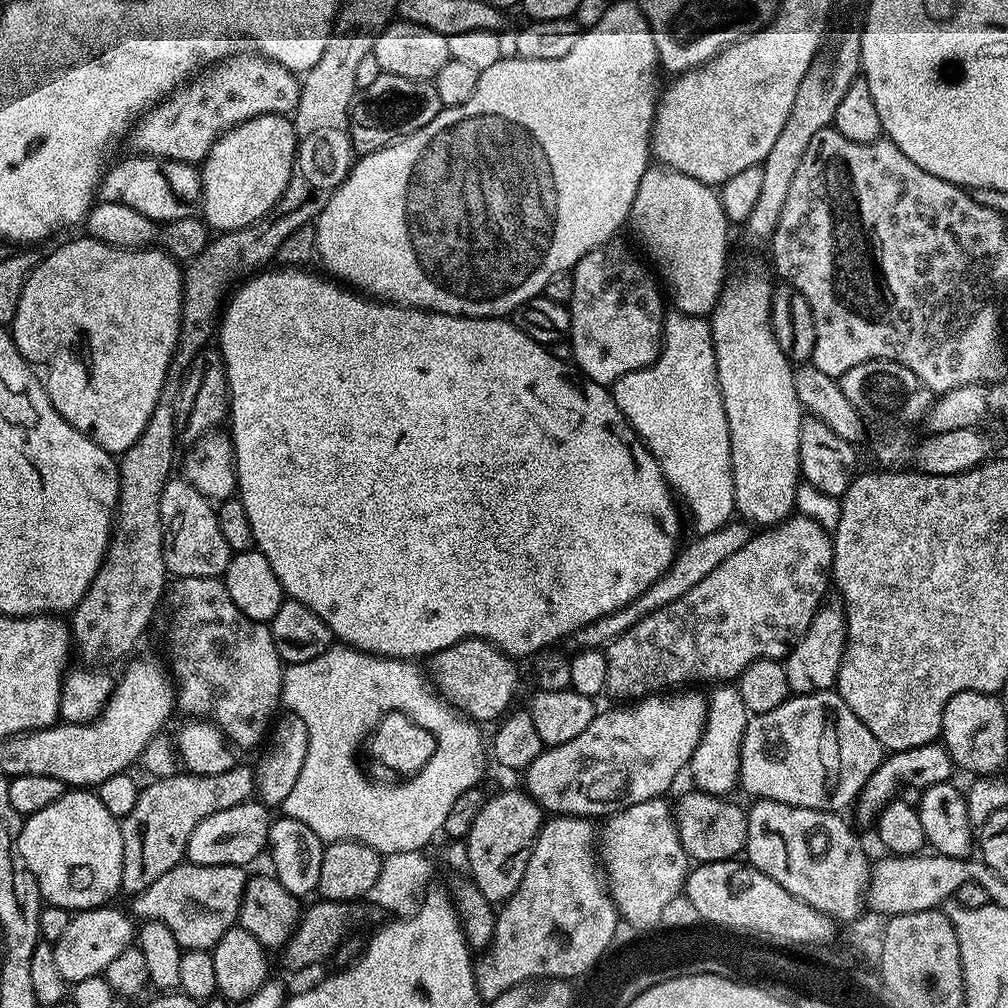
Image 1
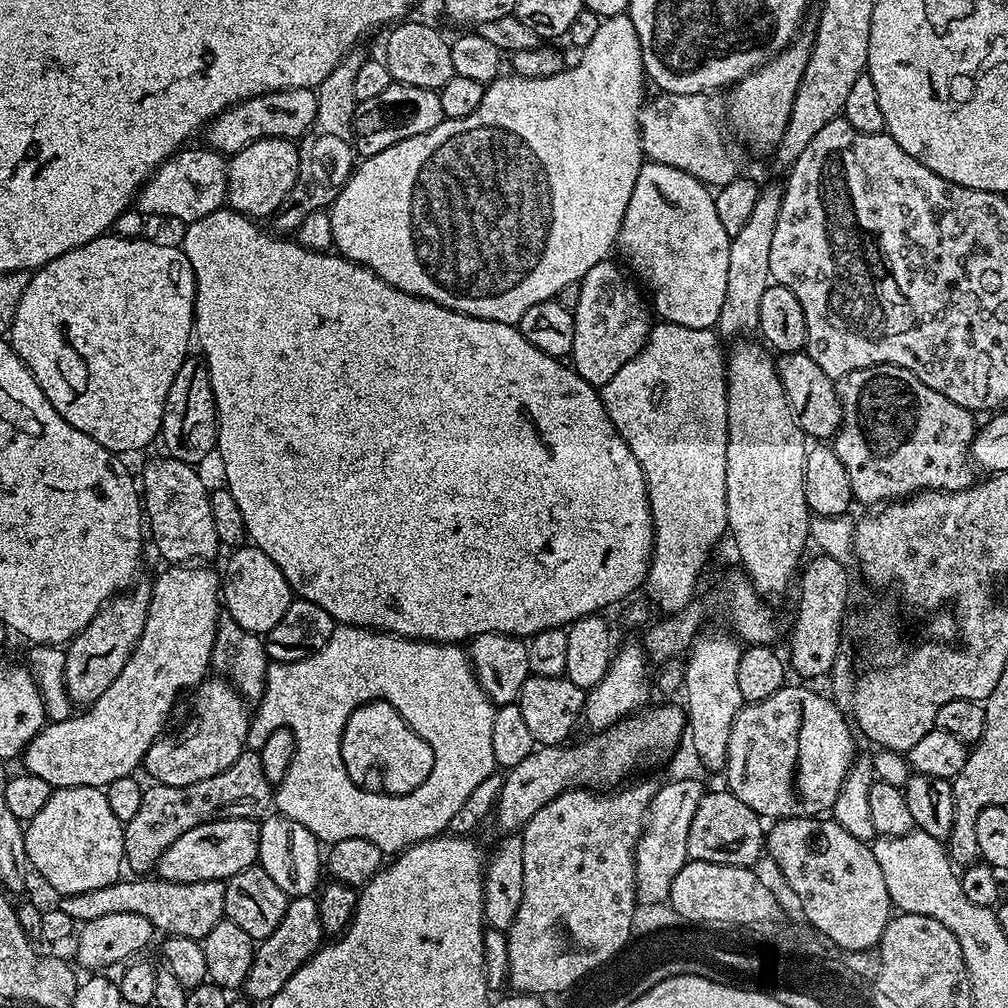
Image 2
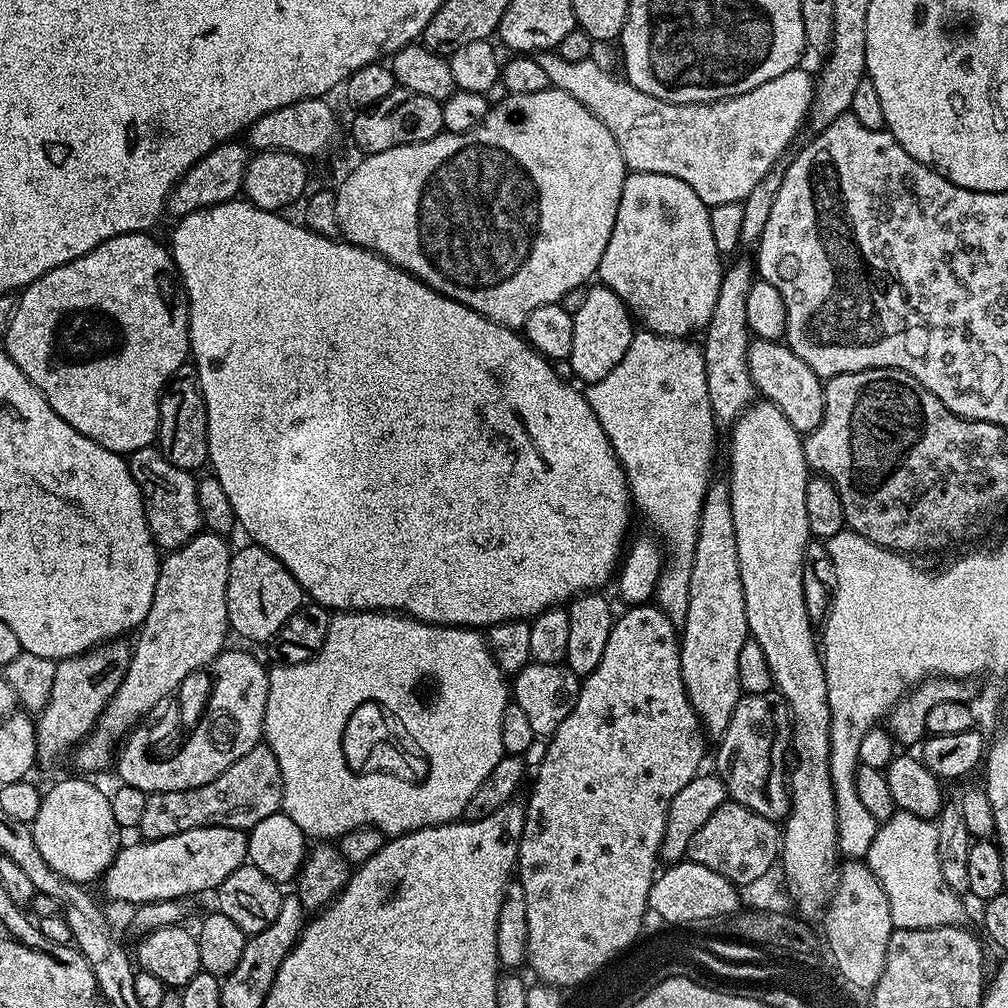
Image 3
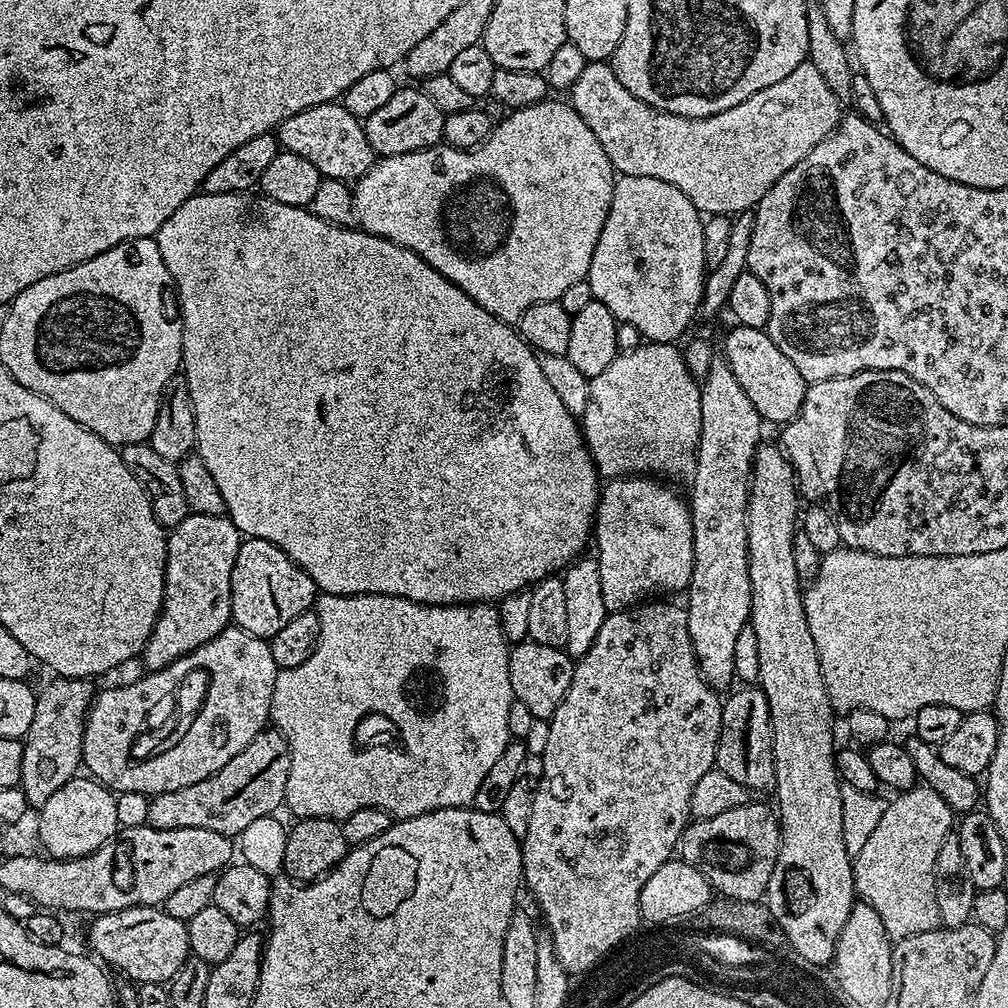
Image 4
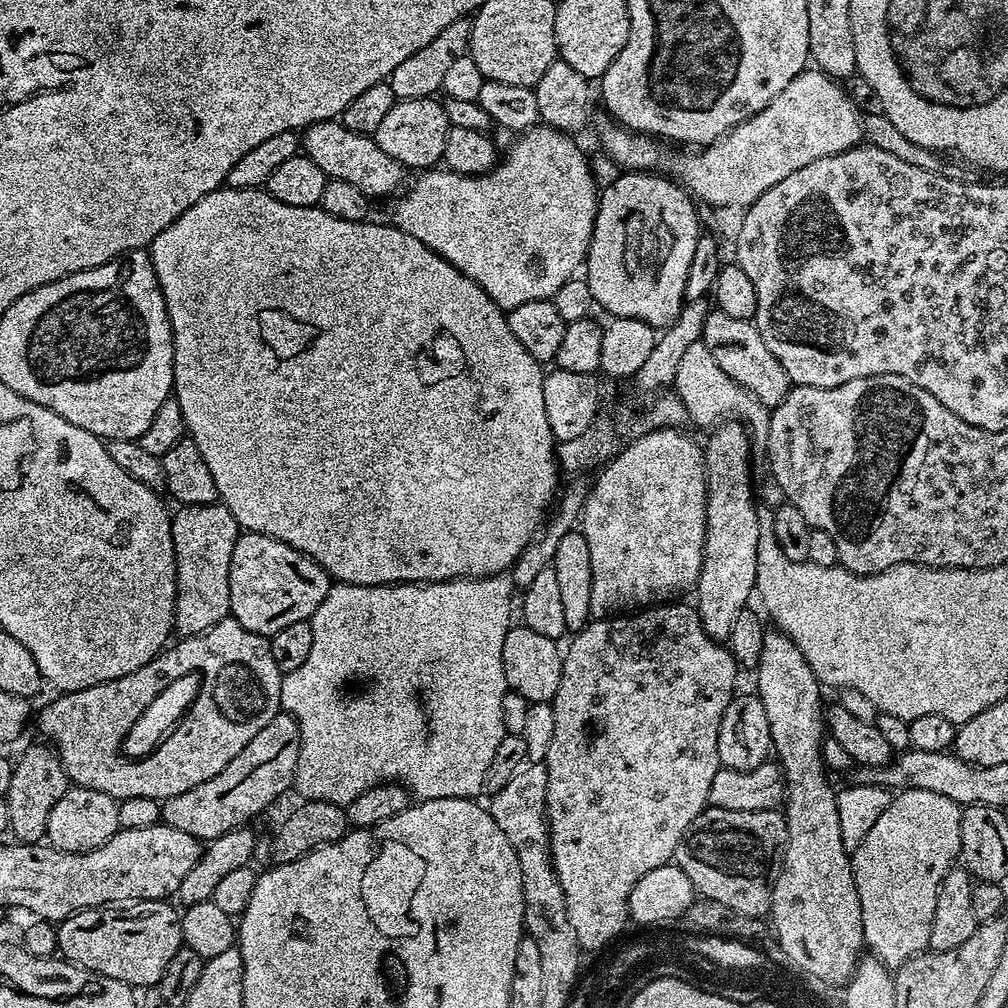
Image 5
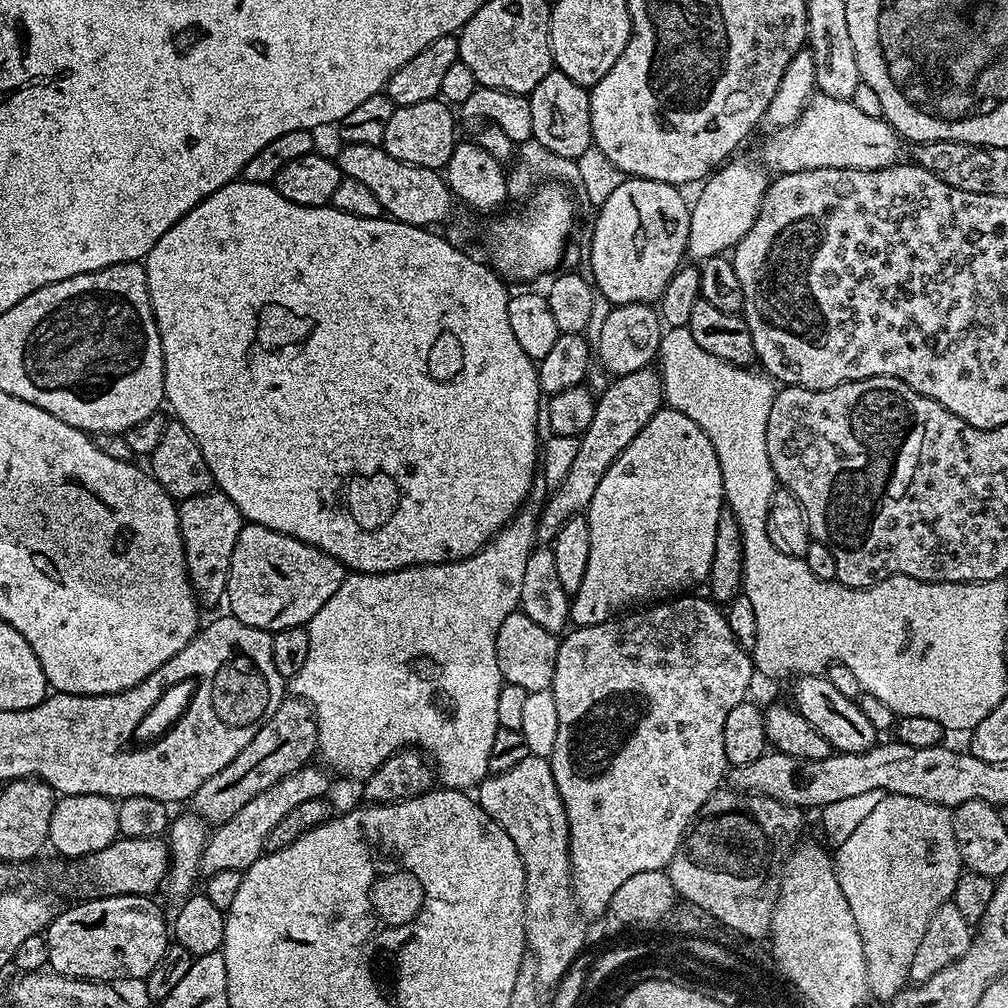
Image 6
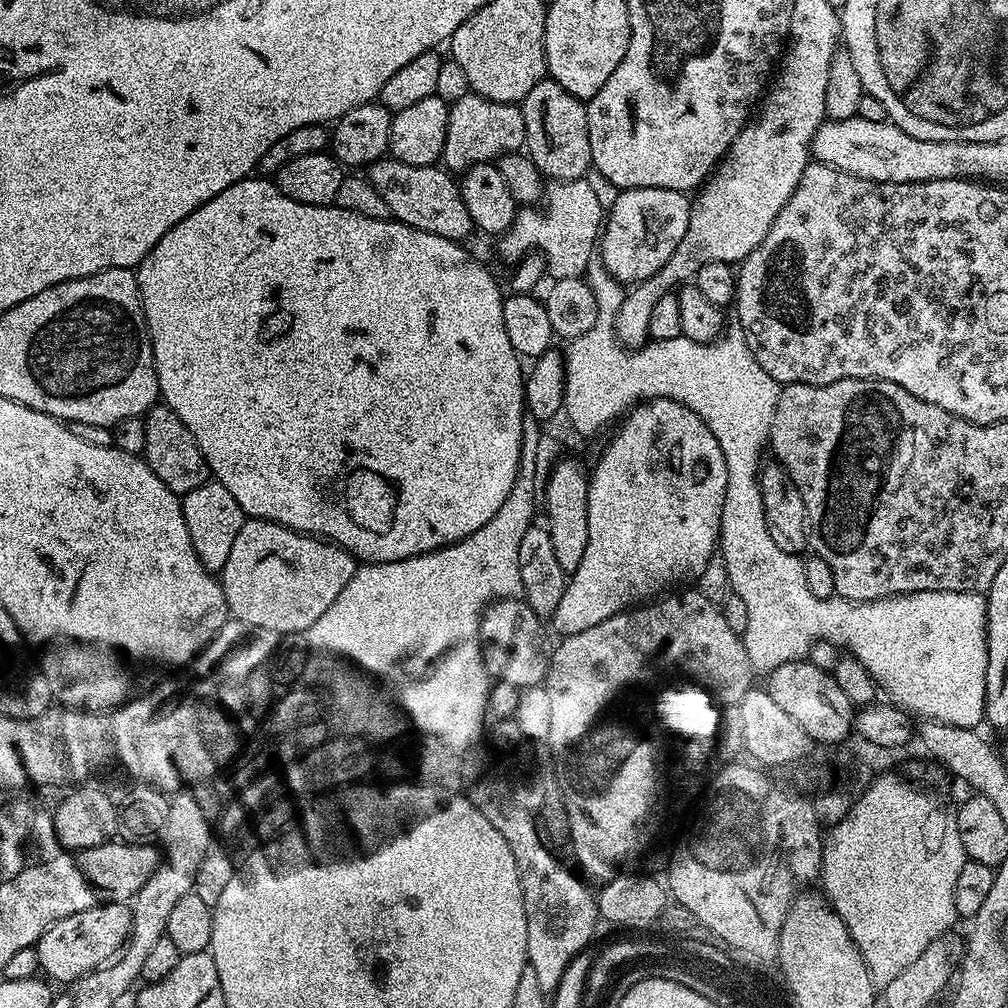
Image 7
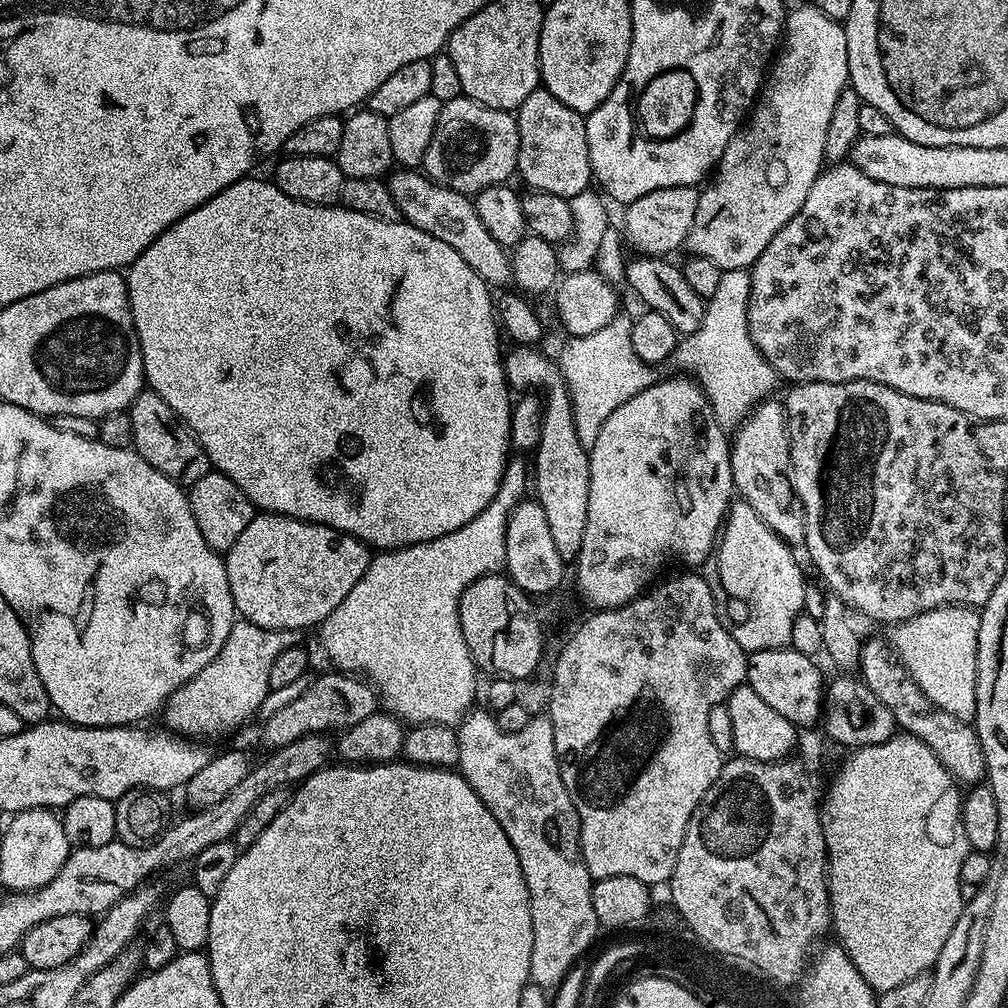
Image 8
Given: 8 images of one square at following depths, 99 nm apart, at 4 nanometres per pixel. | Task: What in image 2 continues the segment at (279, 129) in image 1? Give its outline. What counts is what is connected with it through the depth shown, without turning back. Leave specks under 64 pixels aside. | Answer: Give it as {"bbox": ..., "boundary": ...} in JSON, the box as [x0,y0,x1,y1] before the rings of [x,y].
{"bbox":[227,138,300,218],"boundary":[[[262,138],[258,142],[250,142],[242,151],[235,153],[228,160],[228,198],[227,207],[234,212],[242,212],[253,218],[271,217],[276,208],[290,194],[294,182],[298,178],[298,162],[300,149],[293,141],[282,138]]]}

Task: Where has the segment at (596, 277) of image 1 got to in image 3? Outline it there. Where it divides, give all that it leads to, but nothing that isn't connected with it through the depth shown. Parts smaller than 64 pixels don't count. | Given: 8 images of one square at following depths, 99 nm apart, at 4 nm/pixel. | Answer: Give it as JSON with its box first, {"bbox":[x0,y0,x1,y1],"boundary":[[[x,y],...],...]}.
{"bbox":[567,286,634,385],"boundary":[[[603,286],[588,288],[586,298],[578,311],[572,313],[574,322],[574,346],[568,356],[567,363],[572,364],[572,372],[577,381],[584,380],[585,385],[598,382],[614,370],[614,366],[622,360],[634,335],[634,317],[628,307],[614,294],[614,290]]]}

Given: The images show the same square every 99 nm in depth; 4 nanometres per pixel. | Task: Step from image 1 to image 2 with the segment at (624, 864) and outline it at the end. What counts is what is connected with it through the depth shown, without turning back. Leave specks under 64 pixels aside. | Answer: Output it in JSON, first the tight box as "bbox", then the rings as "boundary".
{"bbox":[636,780,705,900],"boundary":[[[672,780],[669,784],[660,784],[656,789],[654,798],[648,803],[648,819],[644,822],[644,833],[636,847],[636,879],[640,882],[640,894],[645,900],[658,900],[667,892],[668,882],[674,882],[678,870],[688,863],[686,838],[690,838],[690,822],[694,820],[694,810],[698,810],[698,802],[702,802],[705,785],[696,780]]]}

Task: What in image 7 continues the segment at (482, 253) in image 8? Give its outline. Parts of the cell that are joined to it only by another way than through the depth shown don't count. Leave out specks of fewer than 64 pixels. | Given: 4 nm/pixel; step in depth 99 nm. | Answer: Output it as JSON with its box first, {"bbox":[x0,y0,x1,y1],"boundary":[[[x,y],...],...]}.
{"bbox":[366,158,474,242],"boundary":[[[385,158],[369,164],[366,175],[374,190],[382,194],[386,206],[390,206],[392,216],[403,224],[457,242],[464,242],[474,232],[470,210],[466,210],[466,202],[462,202],[459,183],[443,167],[410,166],[401,160]]]}

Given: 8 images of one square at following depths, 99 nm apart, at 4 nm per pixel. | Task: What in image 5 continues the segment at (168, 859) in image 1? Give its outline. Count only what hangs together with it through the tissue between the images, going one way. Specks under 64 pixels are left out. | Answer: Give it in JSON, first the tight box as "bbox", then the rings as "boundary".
{"bbox":[160,711,300,842],"boundary":[[[286,711],[277,712],[214,778],[190,786],[182,794],[174,794],[160,805],[160,818],[174,830],[190,834],[195,840],[211,842],[230,834],[230,830],[251,825],[259,812],[264,812],[287,788],[295,785],[298,770],[300,732],[298,722]]]}

